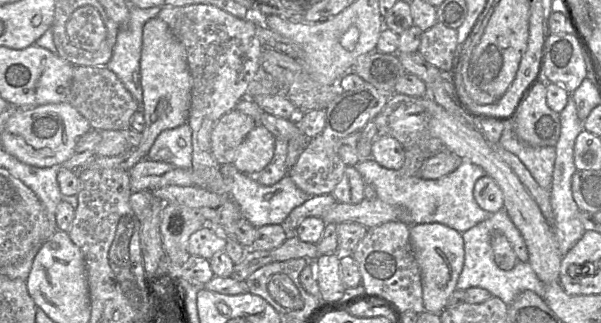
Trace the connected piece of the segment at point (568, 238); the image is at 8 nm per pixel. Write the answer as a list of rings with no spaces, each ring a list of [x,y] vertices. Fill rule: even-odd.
[[[571,96],[568,97],[565,108],[559,113],[560,118],[560,136],[556,149],[556,159],[553,170],[552,183],[550,188],[550,199],[553,210],[552,228],[555,240],[562,257],[581,239],[585,229],[579,219],[580,210],[573,199],[571,190],[571,180],[573,174],[577,171],[574,164],[574,144],[579,133],[584,129],[583,122],[579,119],[575,102]]]

